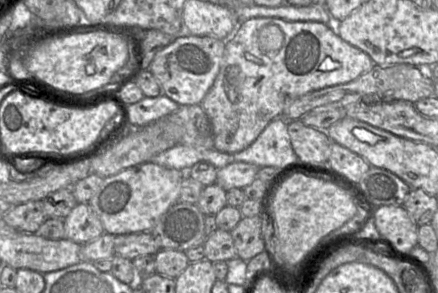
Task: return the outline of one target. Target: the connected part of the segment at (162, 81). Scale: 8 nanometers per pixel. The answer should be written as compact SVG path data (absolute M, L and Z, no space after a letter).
M184 30L155 54L149 70L159 83L162 93L179 106L200 104L219 73L224 50L225 40L195 36Z

